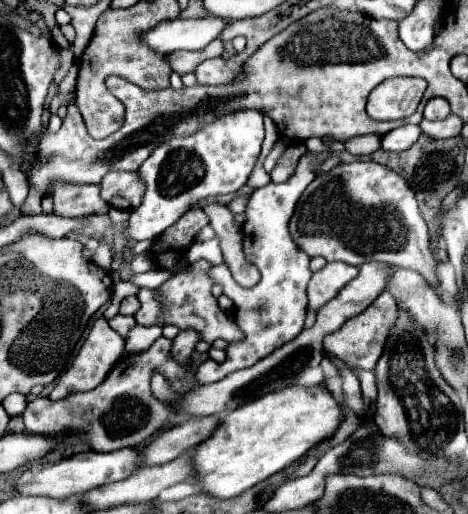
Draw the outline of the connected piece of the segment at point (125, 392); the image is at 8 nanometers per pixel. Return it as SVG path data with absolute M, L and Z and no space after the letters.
M159 337L151 349L119 359L111 373L105 377L101 385L91 391L77 391L59 401L51 401L49 397L37 397L29 403L23 413L25 429L31 433L63 433L73 431L73 439L87 441L93 451L113 451L129 445L141 445L153 433L157 433L169 419L171 407L153 397L149 389L151 371L157 369L165 375L165 379L181 379L185 377L191 361L187 365L179 365L171 357L171 341Z

